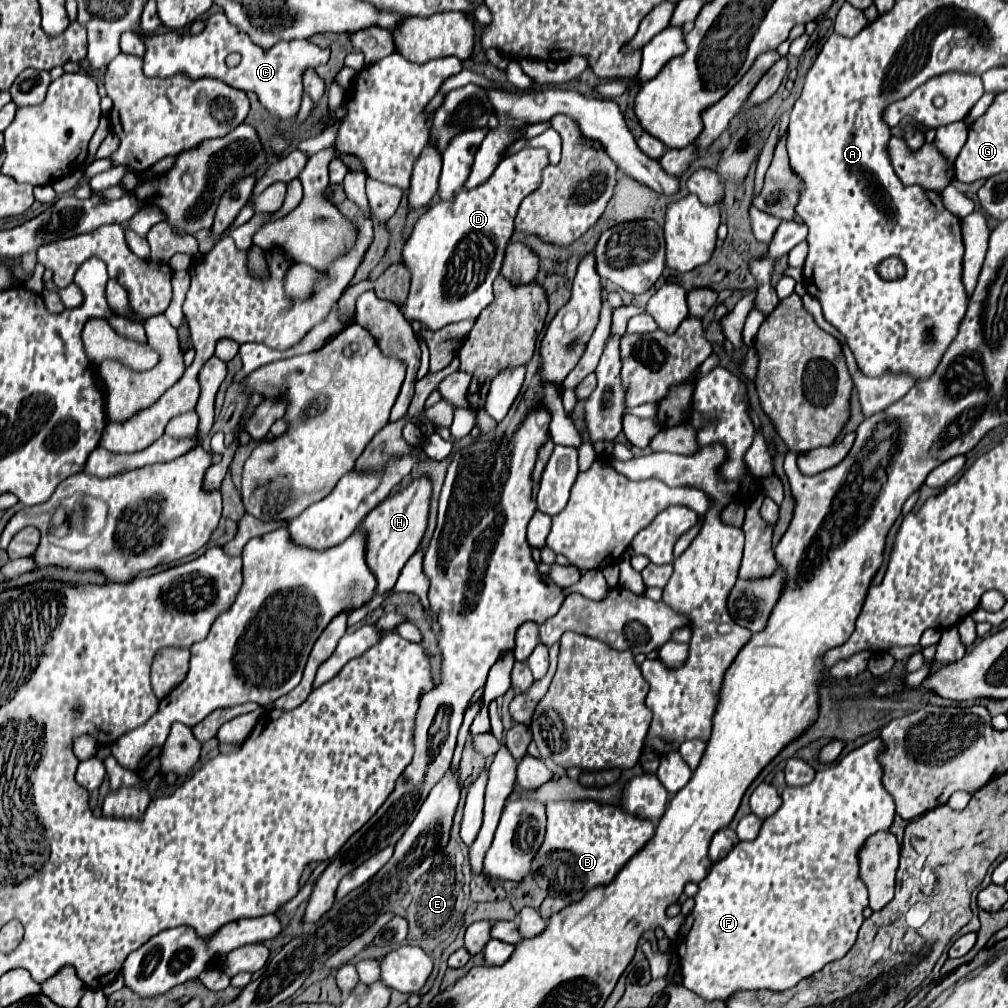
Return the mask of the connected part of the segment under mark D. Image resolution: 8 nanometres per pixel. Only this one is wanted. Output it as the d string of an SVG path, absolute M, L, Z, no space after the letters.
M522 149L510 157L504 157L498 167L494 169L492 177L478 185L476 189L462 189L456 195L456 201L452 205L446 205L444 201L432 205L414 225L404 251L402 259L412 275L410 295L404 305L404 317L408 321L420 321L426 329L438 331L444 325L458 323L464 319L476 319L480 311L492 303L492 283L500 273L502 259L504 259L504 247L512 235L512 223L518 211L518 205L526 195L530 195L540 185L540 171L548 165L548 155L544 149Z

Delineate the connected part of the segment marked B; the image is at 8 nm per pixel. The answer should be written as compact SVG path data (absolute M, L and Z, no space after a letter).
M552 801L546 803L546 815L548 815L548 827L544 843L540 845L536 857L532 859L532 871L534 881L540 889L546 889L548 895L564 897L568 903L578 901L598 885L608 885L616 873L624 867L624 863L638 853L646 841L654 835L654 823L648 819L638 819L634 815L624 813L616 805L602 805L598 801Z

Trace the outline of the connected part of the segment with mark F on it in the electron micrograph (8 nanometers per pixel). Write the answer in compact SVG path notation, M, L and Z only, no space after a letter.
M880 737L864 743L862 747L850 751L846 757L842 757L840 761L836 761L830 767L824 767L820 771L816 771L816 777L812 779L812 783L808 785L800 785L800 787L786 787L782 793L782 805L780 809L770 815L768 819L764 819L762 829L758 833L758 837L754 841L740 841L724 859L720 859L708 873L708 877L704 881L700 881L700 891L696 893L694 901L694 909L692 913L686 917L684 925L680 927L680 935L684 937L684 941L676 941L676 953L680 959L680 973L682 973L682 985L690 991L694 991L698 997L702 997L704 1001L724 1001L728 999L730 993L740 991L740 989L772 989L772 991L784 991L794 987L800 979L806 979L810 975L814 975L816 971L820 971L824 965L842 959L850 947L856 941L856 933L864 921L862 911L868 905L868 891L866 885L860 881L858 877L858 851L864 845L864 841L876 833L876 831L888 831L892 821L894 821L894 799L888 795L888 791L882 785L882 775L884 775L884 767L880 767L880 755L884 753L886 745Z

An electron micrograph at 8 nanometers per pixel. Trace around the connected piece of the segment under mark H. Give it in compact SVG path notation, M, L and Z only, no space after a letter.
M418 479L404 491L388 497L382 501L372 513L364 517L360 523L360 529L368 535L366 539L366 565L376 577L376 595L386 595L394 589L396 579L406 565L406 561L416 553L418 543L426 529L426 517L428 517L428 505L430 505L430 493L432 485L428 479Z

